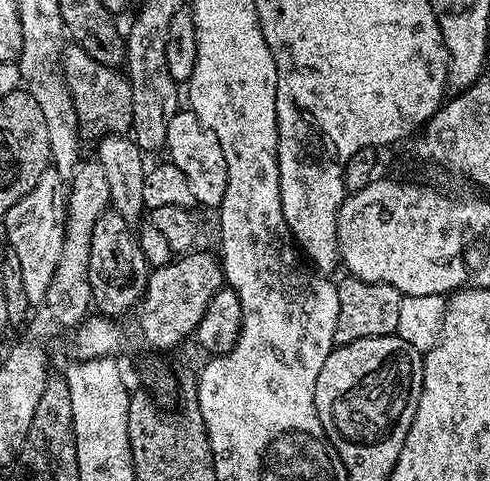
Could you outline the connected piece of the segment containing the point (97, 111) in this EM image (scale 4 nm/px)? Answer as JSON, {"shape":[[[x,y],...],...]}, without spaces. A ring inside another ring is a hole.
{"shape":[[[69,46],[63,52],[63,71],[77,111],[78,125],[105,128],[101,130],[109,134],[125,134],[132,129],[133,106],[129,81],[118,69],[106,68],[91,59],[82,48]]]}

